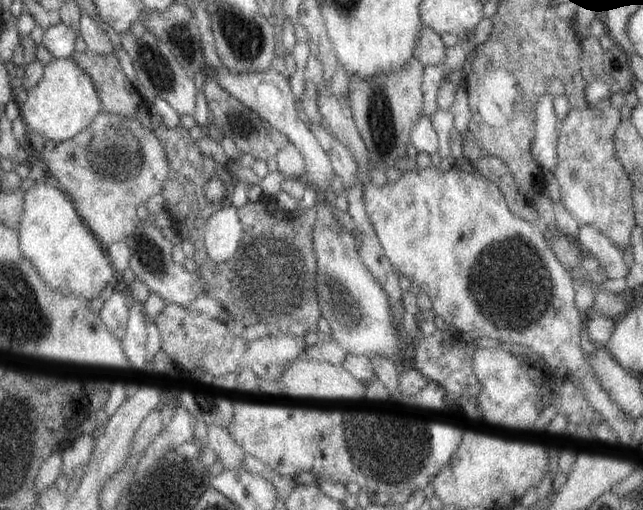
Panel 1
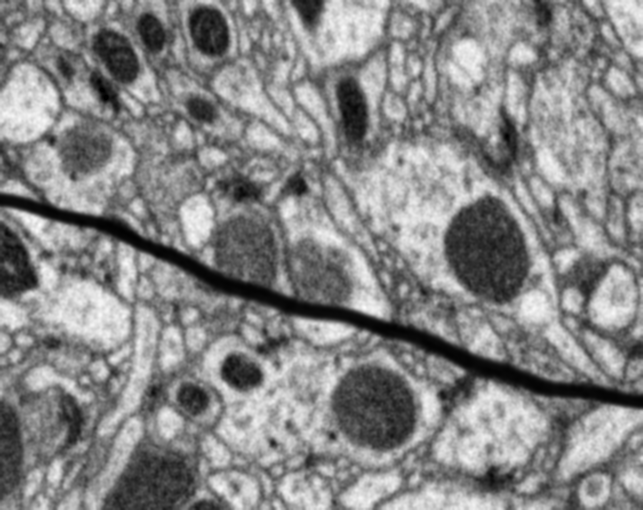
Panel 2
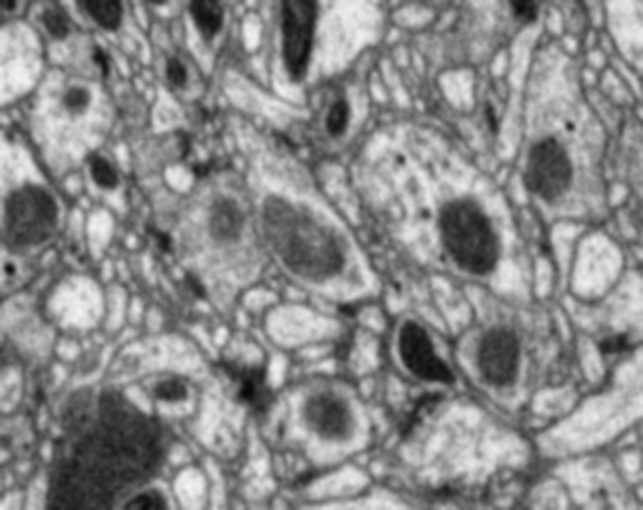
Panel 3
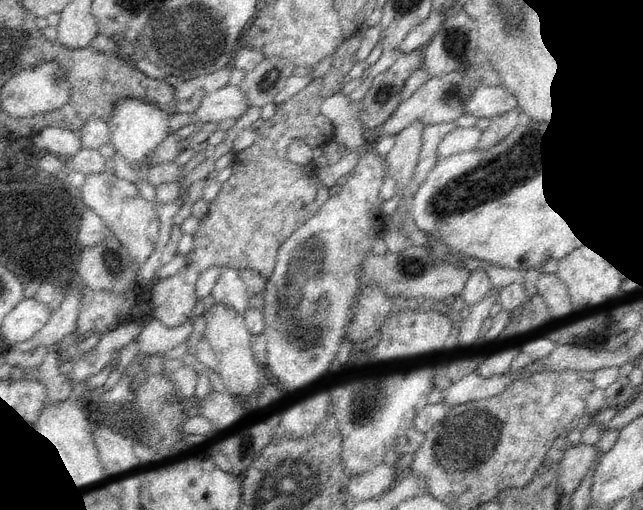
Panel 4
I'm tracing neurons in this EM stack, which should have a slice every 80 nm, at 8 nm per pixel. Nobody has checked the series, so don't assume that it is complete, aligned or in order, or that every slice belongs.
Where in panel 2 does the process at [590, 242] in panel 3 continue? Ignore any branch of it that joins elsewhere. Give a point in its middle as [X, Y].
[611, 304]

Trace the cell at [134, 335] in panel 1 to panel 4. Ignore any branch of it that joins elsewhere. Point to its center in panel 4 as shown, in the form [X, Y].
[227, 102]

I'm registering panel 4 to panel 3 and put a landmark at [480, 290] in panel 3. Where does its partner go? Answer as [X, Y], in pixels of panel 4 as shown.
[331, 438]

